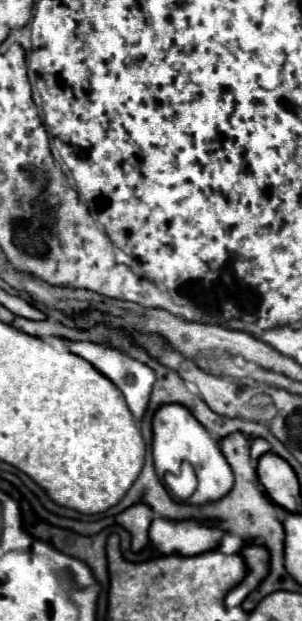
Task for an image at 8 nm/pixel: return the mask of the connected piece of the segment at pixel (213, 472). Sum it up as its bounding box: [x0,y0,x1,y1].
[153,405,233,505]

